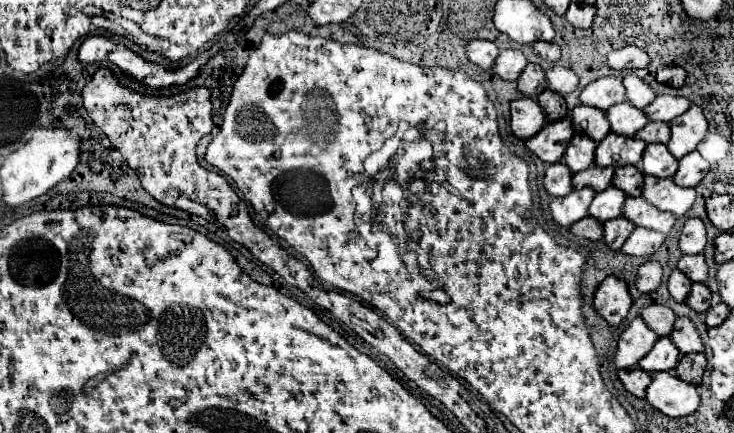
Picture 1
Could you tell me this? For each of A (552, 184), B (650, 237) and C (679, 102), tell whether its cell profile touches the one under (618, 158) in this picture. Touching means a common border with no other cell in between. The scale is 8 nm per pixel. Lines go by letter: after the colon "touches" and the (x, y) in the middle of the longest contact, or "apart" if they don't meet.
A: apart
B: apart
C: apart

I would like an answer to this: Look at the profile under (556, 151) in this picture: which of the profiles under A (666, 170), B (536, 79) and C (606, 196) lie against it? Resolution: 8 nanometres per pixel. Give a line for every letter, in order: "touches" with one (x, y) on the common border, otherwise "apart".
A: apart
B: apart
C: apart

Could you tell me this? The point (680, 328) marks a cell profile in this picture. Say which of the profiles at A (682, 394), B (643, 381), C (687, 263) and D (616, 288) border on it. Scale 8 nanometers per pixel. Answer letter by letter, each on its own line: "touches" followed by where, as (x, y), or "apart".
A: apart
B: apart
C: apart
D: apart

